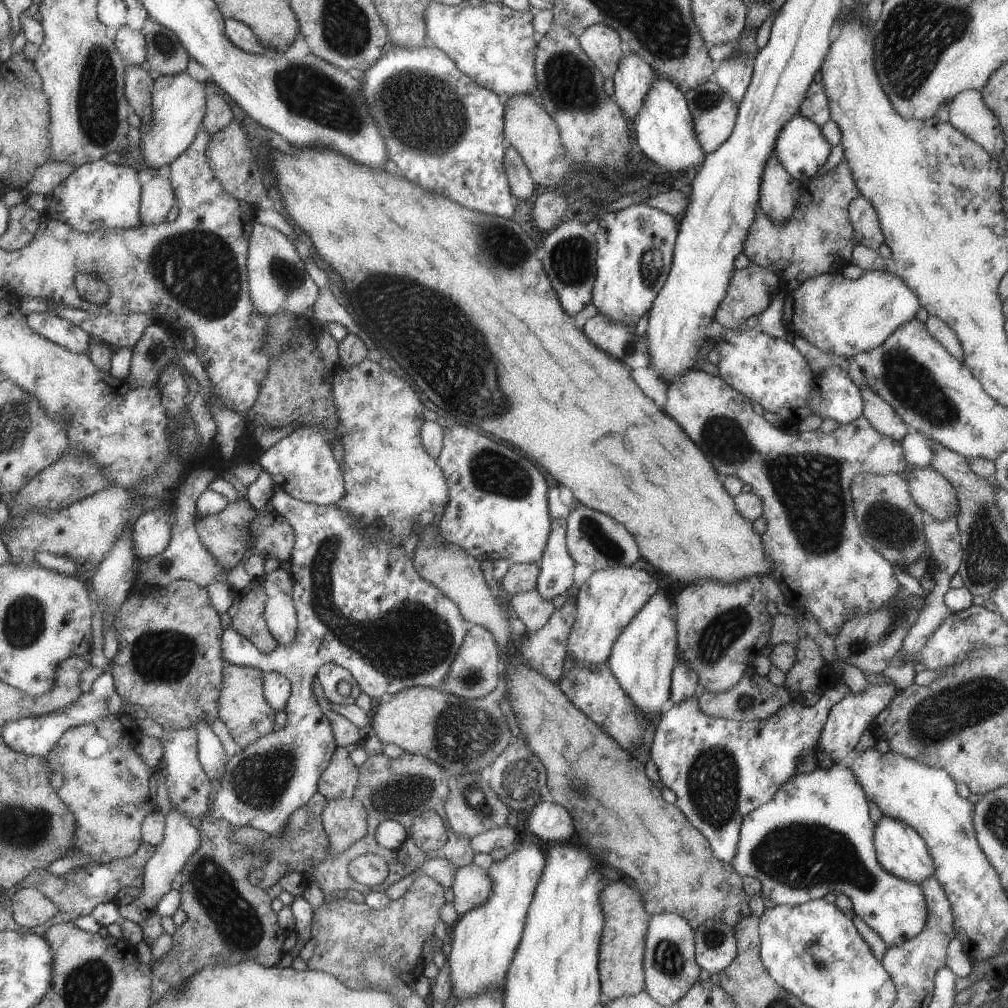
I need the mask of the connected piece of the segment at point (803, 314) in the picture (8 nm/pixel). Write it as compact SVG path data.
M891 270L865 271L856 280L846 280L838 272L823 273L786 292L780 321L786 334L789 332L823 352L848 359L879 346L897 327L911 320L919 308L917 296Z

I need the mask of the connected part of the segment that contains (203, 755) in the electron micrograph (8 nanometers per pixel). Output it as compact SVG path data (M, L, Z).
M197 723L193 729L196 730L197 756L201 768L208 779L216 783L223 776L228 756L225 755L219 738L211 731L209 725Z

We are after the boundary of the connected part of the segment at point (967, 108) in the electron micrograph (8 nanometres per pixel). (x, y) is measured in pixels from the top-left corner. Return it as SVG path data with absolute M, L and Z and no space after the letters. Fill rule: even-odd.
M965 89L955 95L947 104L949 124L965 134L972 141L980 144L995 160L1004 150L1004 130L1000 121L993 116L993 113L984 103L981 93L976 90Z

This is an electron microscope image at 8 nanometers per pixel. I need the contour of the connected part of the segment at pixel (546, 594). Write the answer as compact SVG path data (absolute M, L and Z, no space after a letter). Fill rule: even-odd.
M557 488L549 489L548 513L551 517L551 530L538 562L539 572L536 578L536 591L546 601L558 594L565 595L573 584L575 562L568 553L564 537L566 518L570 510L571 508L559 499Z

